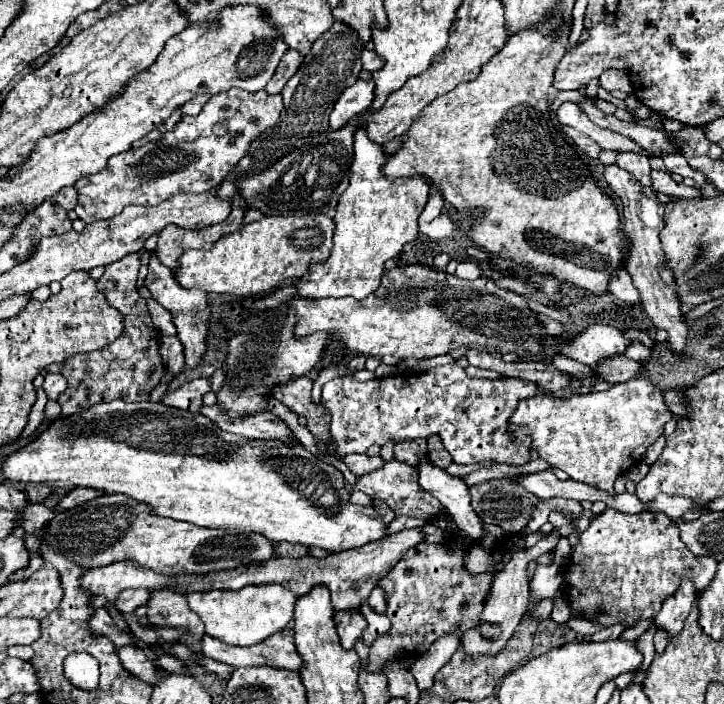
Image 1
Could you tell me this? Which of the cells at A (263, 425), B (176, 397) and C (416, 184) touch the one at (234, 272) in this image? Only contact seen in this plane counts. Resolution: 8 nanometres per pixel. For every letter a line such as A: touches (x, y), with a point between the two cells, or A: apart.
A: apart
B: apart
C: touches (330, 251)

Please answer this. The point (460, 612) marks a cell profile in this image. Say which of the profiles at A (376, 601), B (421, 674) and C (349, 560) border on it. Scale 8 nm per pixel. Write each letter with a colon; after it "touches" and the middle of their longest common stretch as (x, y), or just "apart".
A: touches (384, 595)
B: touches (435, 640)
C: touches (398, 561)

